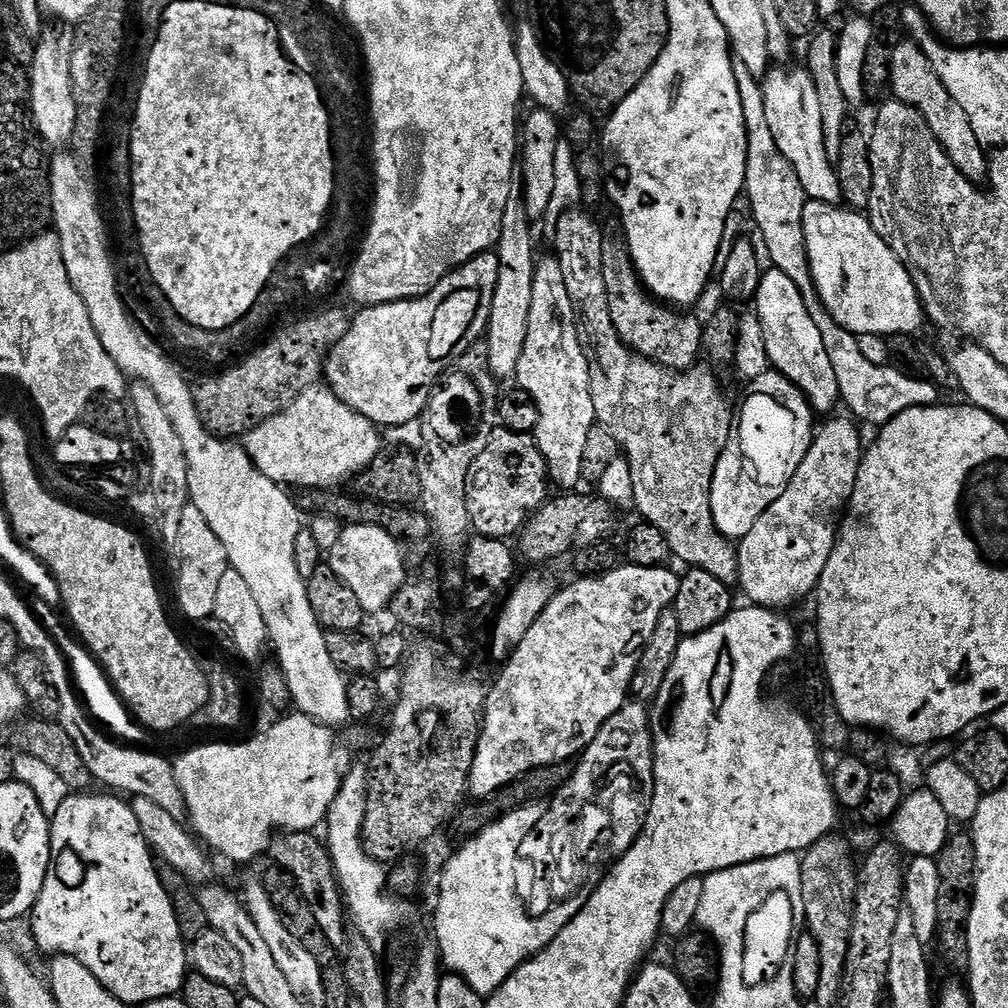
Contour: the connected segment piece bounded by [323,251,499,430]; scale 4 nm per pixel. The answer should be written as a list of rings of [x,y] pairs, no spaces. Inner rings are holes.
[[[495,251],[483,252],[480,256],[475,256],[470,262],[466,262],[462,267],[456,268],[450,274],[446,274],[446,278],[442,278],[442,282],[438,282],[438,286],[434,286],[428,293],[419,300],[399,300],[393,304],[374,304],[364,306],[359,309],[357,316],[351,317],[346,334],[340,341],[328,351],[328,358],[324,361],[323,379],[326,381],[327,387],[332,389],[332,393],[342,402],[346,402],[346,406],[350,406],[358,414],[362,414],[362,418],[366,418],[371,424],[379,426],[381,429],[402,426],[403,423],[410,422],[412,419],[420,419],[424,414],[424,407],[428,405],[428,398],[432,394],[433,388],[436,387],[441,376],[452,367],[454,361],[465,352],[473,351],[476,339],[483,337],[488,331],[488,319],[491,316],[491,304],[494,302],[494,290],[498,286],[499,274],[499,258]]]

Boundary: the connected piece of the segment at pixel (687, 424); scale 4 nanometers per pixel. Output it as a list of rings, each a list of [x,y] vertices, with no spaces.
[[[569,210],[563,215],[555,219],[556,224],[556,248],[554,254],[558,258],[558,262],[562,266],[562,278],[566,278],[566,290],[570,290],[570,302],[576,311],[576,325],[578,326],[578,334],[580,341],[584,347],[584,353],[588,359],[588,373],[590,374],[590,394],[594,398],[594,414],[596,415],[596,423],[610,432],[619,444],[619,451],[627,457],[630,472],[633,474],[634,482],[634,500],[635,511],[640,511],[645,521],[657,527],[658,530],[666,536],[666,542],[669,543],[671,555],[677,560],[680,559],[684,566],[688,568],[697,568],[698,570],[706,570],[706,574],[714,574],[714,578],[718,578],[718,582],[732,586],[740,579],[738,574],[738,558],[736,557],[738,548],[731,540],[727,540],[718,529],[714,526],[714,514],[710,510],[710,498],[712,497],[712,479],[714,478],[714,470],[721,467],[720,459],[726,450],[728,441],[734,435],[734,408],[728,405],[728,400],[724,397],[724,392],[720,389],[720,384],[716,381],[717,373],[709,370],[704,366],[689,368],[687,372],[677,374],[673,369],[664,368],[654,361],[648,360],[644,356],[639,356],[632,349],[627,348],[622,342],[622,338],[618,334],[618,330],[614,330],[614,326],[610,320],[610,302],[606,298],[606,278],[604,277],[606,265],[604,265],[604,232],[596,225],[596,220],[588,212],[580,212],[581,210]]]

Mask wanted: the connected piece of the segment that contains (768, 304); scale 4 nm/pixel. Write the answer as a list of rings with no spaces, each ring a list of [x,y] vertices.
[[[769,267],[763,273],[754,299],[754,314],[762,322],[762,331],[766,334],[766,354],[768,363],[775,371],[781,372],[791,384],[798,386],[808,399],[813,413],[828,412],[835,404],[841,403],[838,390],[838,378],[834,378],[834,366],[830,366],[830,357],[826,355],[826,346],[822,346],[822,333],[814,326],[810,310],[802,298],[802,290],[794,286],[794,281],[782,270]]]

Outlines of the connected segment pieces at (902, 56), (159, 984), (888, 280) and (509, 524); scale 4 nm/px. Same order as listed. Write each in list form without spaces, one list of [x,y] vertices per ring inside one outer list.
[[[904,38],[892,51],[892,61],[888,67],[887,83],[892,84],[891,95],[903,104],[914,106],[926,118],[930,130],[938,138],[942,150],[958,166],[958,170],[965,178],[977,186],[983,185],[988,178],[989,153],[985,145],[981,144],[978,134],[974,134],[974,126],[970,126],[970,118],[966,118],[966,110],[954,102],[950,90],[942,86],[942,78],[934,74],[934,66],[930,66],[930,58],[918,50],[918,46],[910,38]]]
[[[69,794],[50,817],[52,861],[30,913],[32,936],[47,954],[73,956],[82,962],[126,1006],[142,1006],[151,1000],[176,996],[190,972],[190,952],[178,930],[174,906],[160,881],[154,853],[127,799],[119,800],[116,794],[88,795],[92,794]]]
[[[808,200],[802,210],[802,230],[806,234],[806,254],[816,293],[820,295],[824,309],[832,315],[834,322],[838,322],[838,326],[850,330],[856,336],[878,334],[893,338],[892,336],[908,336],[926,324],[924,305],[920,303],[920,295],[906,266],[876,233],[867,215],[847,206]]]
[[[506,427],[493,432],[486,450],[482,450],[470,466],[466,482],[468,519],[475,535],[502,541],[515,537],[528,523],[529,516],[549,499],[548,488],[548,464],[540,453],[535,435],[512,432]]]

